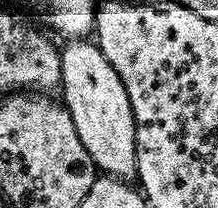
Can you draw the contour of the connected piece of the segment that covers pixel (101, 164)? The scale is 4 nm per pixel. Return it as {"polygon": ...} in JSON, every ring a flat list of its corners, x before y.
{"polygon":[[71,41,66,46,61,51,61,99,73,117,77,137,81,137,81,145,85,145,89,157,102,174,130,180,135,175,135,122,133,109,129,105,129,93,125,93,125,85,121,85,121,77,117,77,113,65,105,61,98,42]]}

